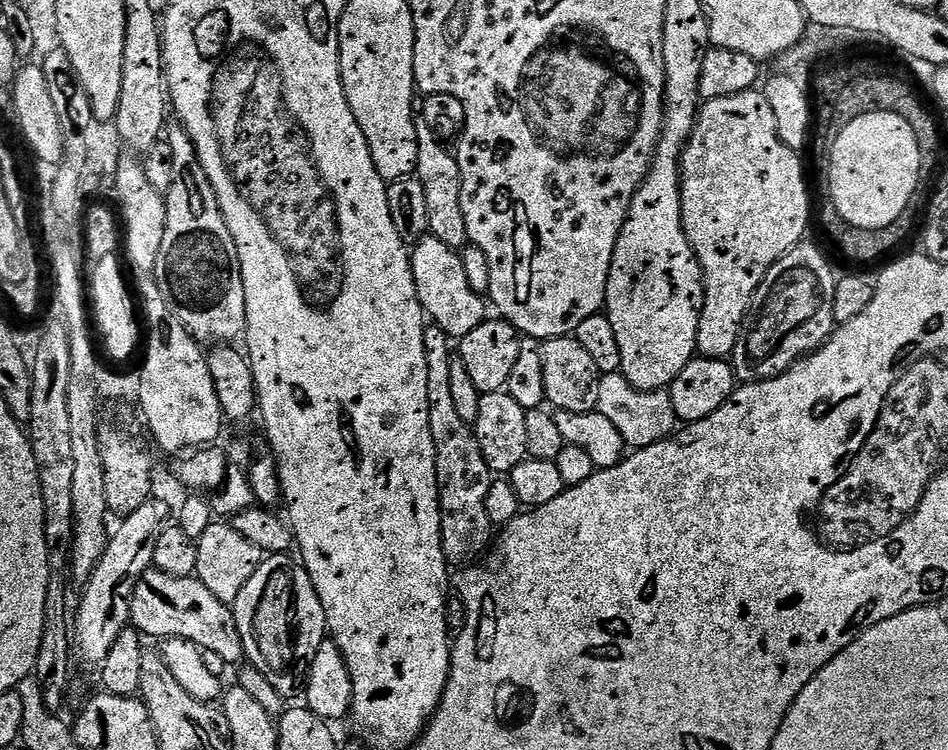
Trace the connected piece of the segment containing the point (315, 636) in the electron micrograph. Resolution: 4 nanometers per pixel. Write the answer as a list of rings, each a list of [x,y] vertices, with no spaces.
[[[292,554],[269,555],[254,570],[254,578],[242,586],[234,611],[247,663],[257,668],[280,696],[301,695],[314,654],[318,654],[328,631],[322,602],[303,563]]]

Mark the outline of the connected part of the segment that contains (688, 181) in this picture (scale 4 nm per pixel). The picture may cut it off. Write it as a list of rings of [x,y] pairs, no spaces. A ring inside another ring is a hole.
[[[753,90],[742,94],[730,94],[730,98],[714,98],[703,101],[696,118],[696,125],[688,145],[684,147],[684,154],[680,157],[680,209],[684,233],[694,250],[704,271],[704,309],[702,318],[698,322],[698,338],[696,346],[701,357],[710,360],[723,360],[731,357],[734,346],[740,337],[744,319],[748,317],[748,307],[756,296],[756,291],[766,274],[781,258],[805,239],[804,231],[808,228],[808,184],[804,181],[804,164],[799,160],[797,149],[786,146],[782,138],[778,138],[778,122],[774,122],[774,110],[770,102],[766,102],[763,91]]]

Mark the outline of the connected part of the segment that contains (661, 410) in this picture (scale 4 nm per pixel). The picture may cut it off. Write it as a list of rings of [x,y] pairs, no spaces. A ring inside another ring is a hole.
[[[621,371],[601,375],[596,411],[614,425],[614,430],[622,434],[625,445],[632,450],[667,440],[678,428],[671,391],[643,392],[635,388]]]

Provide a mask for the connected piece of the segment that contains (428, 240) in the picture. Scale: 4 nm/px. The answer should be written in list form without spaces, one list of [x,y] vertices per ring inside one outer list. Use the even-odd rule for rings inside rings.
[[[431,234],[423,236],[411,249],[414,286],[418,290],[418,302],[424,307],[424,315],[436,324],[453,341],[459,342],[474,326],[486,318],[485,297],[475,292],[466,278],[466,266],[462,266],[462,255],[457,249],[438,242]]]

